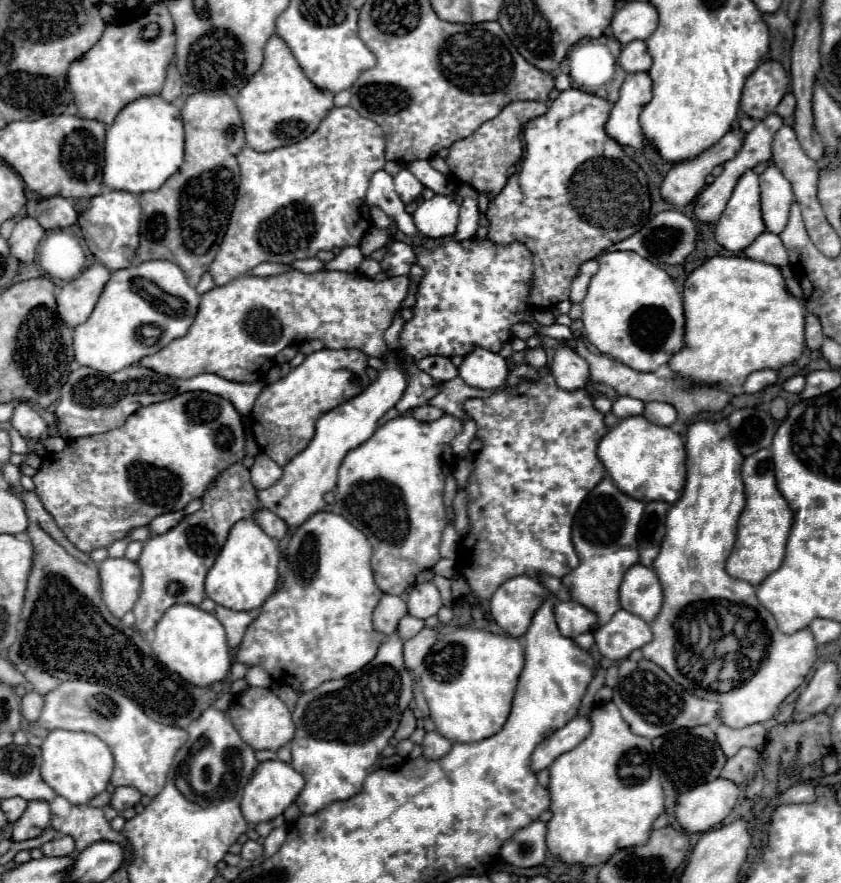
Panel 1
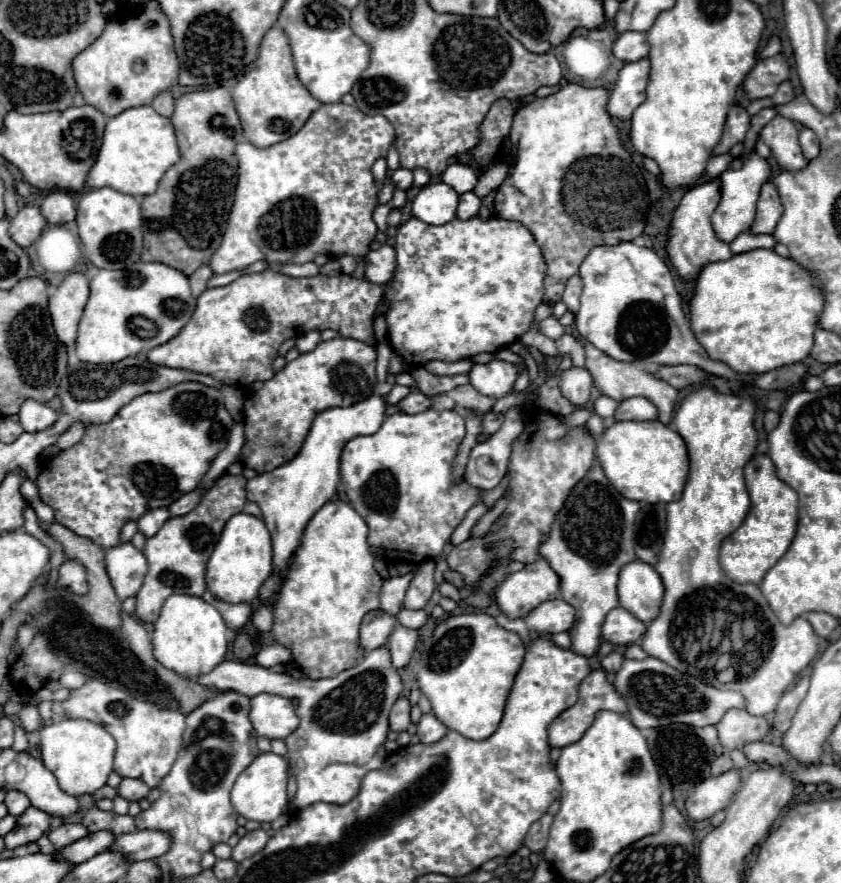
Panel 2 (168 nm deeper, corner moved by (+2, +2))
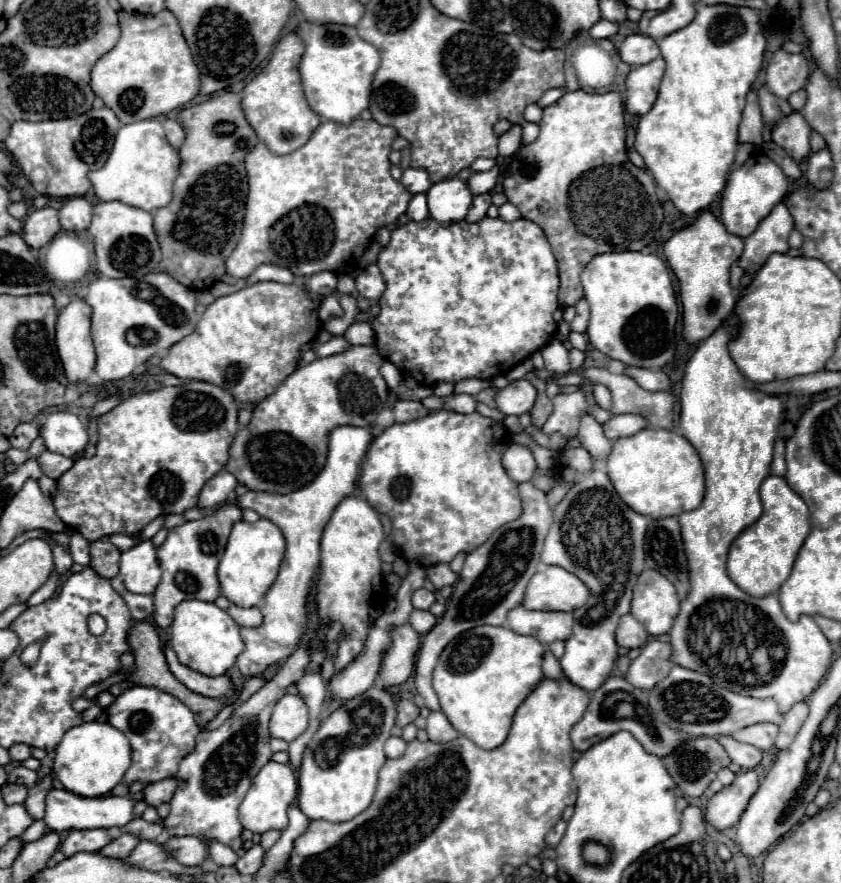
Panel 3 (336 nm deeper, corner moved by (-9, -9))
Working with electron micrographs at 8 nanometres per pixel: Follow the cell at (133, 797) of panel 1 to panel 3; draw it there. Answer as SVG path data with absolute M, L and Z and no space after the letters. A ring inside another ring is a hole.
M164 779L144 787L144 801L152 807L158 807L160 803L170 801L174 791L176 791L176 779Z

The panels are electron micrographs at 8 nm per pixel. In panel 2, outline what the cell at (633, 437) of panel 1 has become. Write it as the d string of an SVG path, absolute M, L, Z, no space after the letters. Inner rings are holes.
M657 420L615 422L597 438L595 454L609 482L629 500L659 504L679 500L683 494L689 474L687 446L675 430Z

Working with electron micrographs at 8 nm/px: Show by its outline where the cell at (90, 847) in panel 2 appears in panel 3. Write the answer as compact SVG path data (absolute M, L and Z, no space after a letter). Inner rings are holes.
M124 833L122 837L114 839L112 843L108 843L104 849L100 849L98 853L104 853L104 857L116 857L116 859L124 859L130 855L130 851L140 843L140 839L136 835Z

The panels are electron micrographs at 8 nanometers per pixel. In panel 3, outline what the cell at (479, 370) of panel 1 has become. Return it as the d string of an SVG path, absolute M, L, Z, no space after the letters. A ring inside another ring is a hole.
M528 379L510 381L504 389L496 391L496 407L504 415L522 415L528 413L536 399L536 387Z

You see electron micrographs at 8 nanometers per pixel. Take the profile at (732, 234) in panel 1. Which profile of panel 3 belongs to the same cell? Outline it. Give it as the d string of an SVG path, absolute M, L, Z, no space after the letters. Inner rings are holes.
M760 153L750 157L740 169L734 169L730 173L726 189L722 193L720 219L726 231L742 239L752 235L758 223L772 211L772 207L784 199L786 191L788 191L788 179L784 177L782 169L774 161L770 161L766 155L760 155Z

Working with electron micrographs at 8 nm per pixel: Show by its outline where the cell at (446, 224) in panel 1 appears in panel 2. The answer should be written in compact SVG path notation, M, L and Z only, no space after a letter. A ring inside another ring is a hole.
M433 182L419 190L411 208L413 216L429 224L447 224L455 218L459 204L457 192L445 182Z

